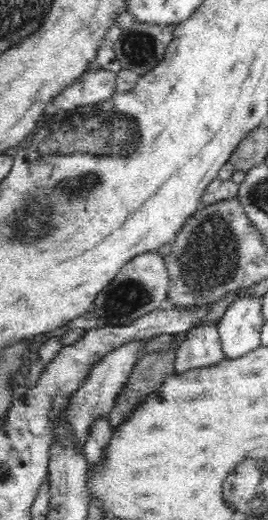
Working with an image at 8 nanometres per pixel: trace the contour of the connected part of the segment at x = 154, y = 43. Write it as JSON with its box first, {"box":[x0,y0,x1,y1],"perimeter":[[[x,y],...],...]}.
{"box":[111,22,174,75],"perimeter":[[[135,22],[129,28],[122,29],[119,38],[111,44],[121,68],[129,69],[139,75],[153,70],[163,60],[167,47],[174,37],[174,24],[147,24]]]}

